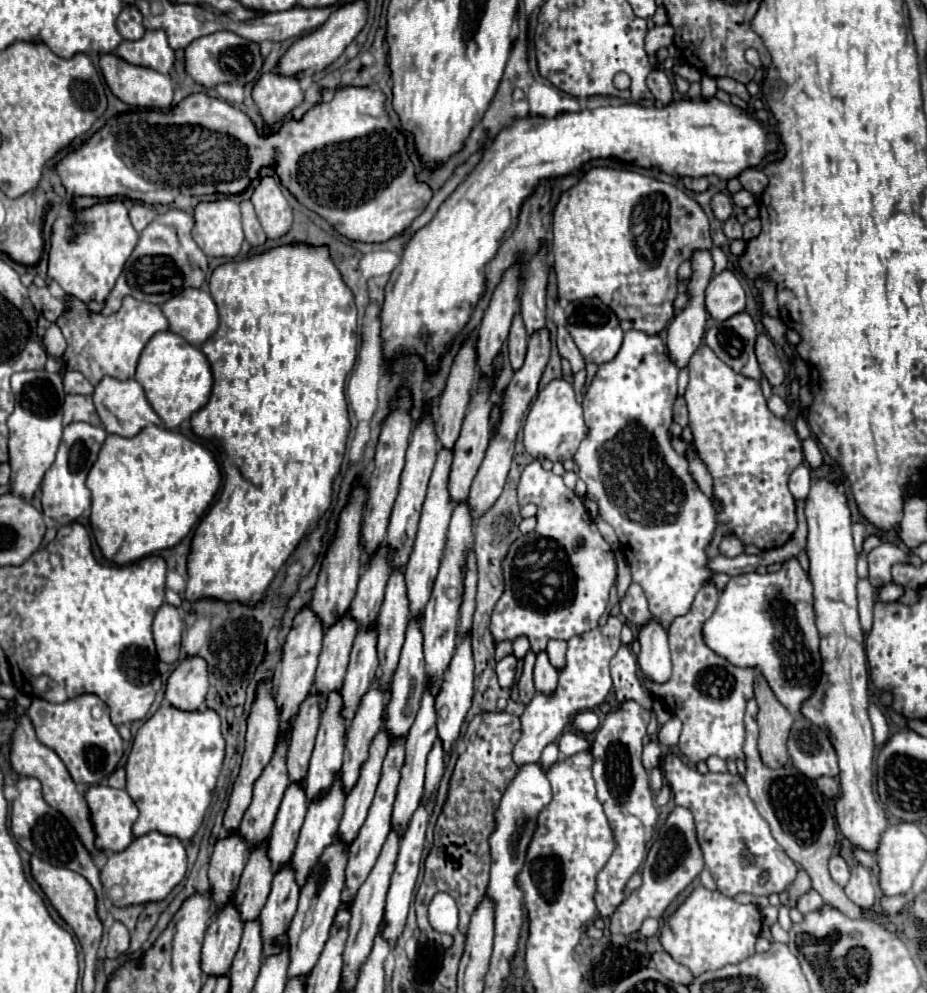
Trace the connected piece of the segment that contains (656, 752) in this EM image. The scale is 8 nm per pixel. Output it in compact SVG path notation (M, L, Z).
M652 740L648 746L644 746L642 764L644 764L646 770L652 770L652 768L660 766L660 760L662 760L662 750L660 750L660 746Z

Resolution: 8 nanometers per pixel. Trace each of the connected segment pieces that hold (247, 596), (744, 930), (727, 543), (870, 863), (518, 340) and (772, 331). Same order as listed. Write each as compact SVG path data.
M308 244L280 246L280 248L272 248L270 252L262 252L258 256L248 258L248 260L242 260L242 262L226 262L226 264L218 266L210 278L210 294L218 306L220 326L218 326L216 334L210 336L200 348L210 362L214 386L212 386L212 396L210 396L208 404L192 416L190 424L192 424L192 430L196 436L216 444L220 458L222 458L222 468L224 468L226 478L224 478L220 498L208 510L206 518L202 518L202 522L198 524L192 544L190 544L186 600L196 602L202 598L214 598L214 600L222 600L222 602L240 602L240 604L252 608L252 606L264 602L266 590L272 584L276 572L286 564L286 560L298 548L302 538L310 532L310 526L316 526L318 520L330 508L332 484L340 472L344 448L346 448L346 436L350 430L348 410L346 410L346 400L344 400L344 382L356 362L356 352L358 352L356 306L354 306L354 296L352 296L350 288L342 282L340 272L336 270L336 266L330 260L328 248L324 248L324 246L314 248Z
M696 886L662 926L660 944L678 964L688 966L694 976L700 976L708 970L738 964L740 960L752 956L760 926L762 914L754 904L738 904L718 890L712 892L704 886Z
M726 536L720 544L720 554L722 556L738 556L744 552L744 546L740 544L740 540L736 540L734 536Z
M854 847L853 855L860 864L864 864L864 866L868 866L868 868L872 868L872 872L878 876L878 868L876 868L876 860L874 856L862 849Z
M516 314L512 328L510 328L510 336L508 336L508 350L510 350L510 364L514 370L518 370L524 362L526 356L526 346L528 346L528 334L522 322L522 316Z
M762 312L762 324L764 324L764 328L768 330L768 334L772 336L774 342L782 342L782 340L784 340L786 326L782 324L780 318L772 318L772 316L768 316L768 314Z

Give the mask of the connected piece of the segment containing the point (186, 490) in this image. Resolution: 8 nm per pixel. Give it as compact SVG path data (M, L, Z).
M148 424L132 438L108 434L96 464L88 472L86 486L92 492L90 528L102 556L116 566L132 564L152 552L176 546L194 524L200 522L210 508L220 488L220 468L204 446L188 440L180 432L172 432L154 424Z

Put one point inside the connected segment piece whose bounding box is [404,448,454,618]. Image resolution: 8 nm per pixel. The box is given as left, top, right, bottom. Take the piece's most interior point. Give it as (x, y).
(421, 570)

